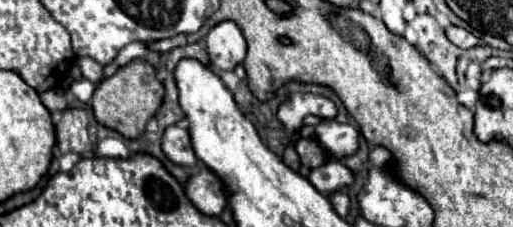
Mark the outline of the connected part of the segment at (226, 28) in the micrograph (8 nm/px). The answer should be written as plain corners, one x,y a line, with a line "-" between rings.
222,21
206,35
210,63
218,71
234,71
246,57
246,39
232,21

